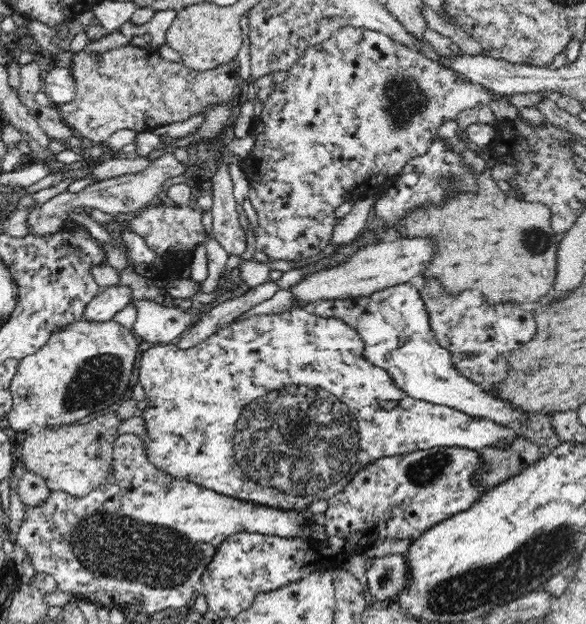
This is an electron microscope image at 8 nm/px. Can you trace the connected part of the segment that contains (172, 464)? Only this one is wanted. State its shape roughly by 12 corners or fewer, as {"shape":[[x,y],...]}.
{"shape":[[308,309],[142,352],[146,457],[305,511],[521,433],[408,396]]}

